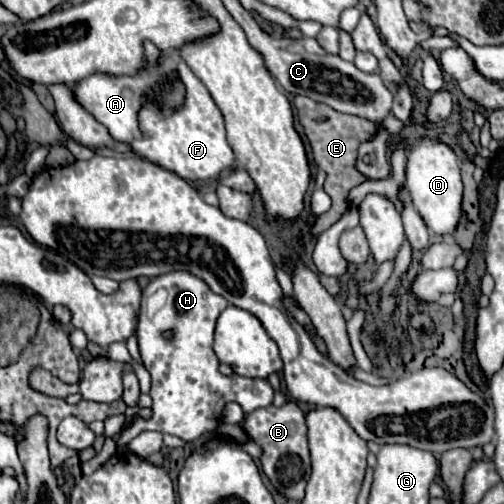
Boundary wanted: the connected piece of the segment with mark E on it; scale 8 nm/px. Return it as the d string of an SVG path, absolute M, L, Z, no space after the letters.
M295 97L295 107L299 113L299 121L309 137L309 143L313 147L313 155L315 155L315 165L323 171L327 171L327 181L325 181L325 191L331 195L333 199L333 207L331 211L323 213L321 217L317 217L315 225L313 225L313 233L321 233L325 229L329 229L345 211L347 211L347 193L351 187L359 185L361 181L365 181L367 177L361 175L355 169L355 161L357 161L357 147L363 141L369 141L377 131L379 125L371 123L367 119L355 117L355 115L345 115L345 113L337 113L335 109L329 109L329 105L325 103L317 103L309 97Z

